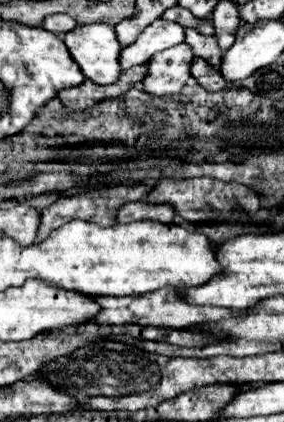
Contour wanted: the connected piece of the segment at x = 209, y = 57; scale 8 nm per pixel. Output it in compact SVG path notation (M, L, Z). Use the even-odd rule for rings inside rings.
M185 29L185 41L193 47L195 57L205 59L209 65L219 67L223 59L223 51L219 49L213 35L201 35L197 29Z

